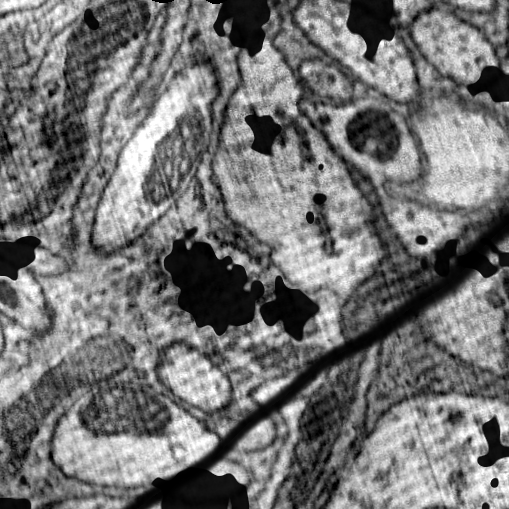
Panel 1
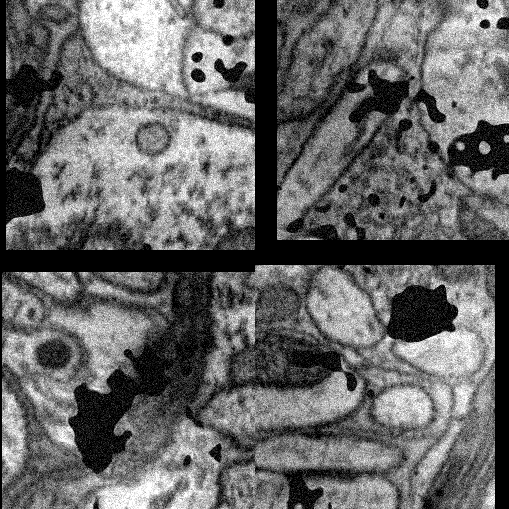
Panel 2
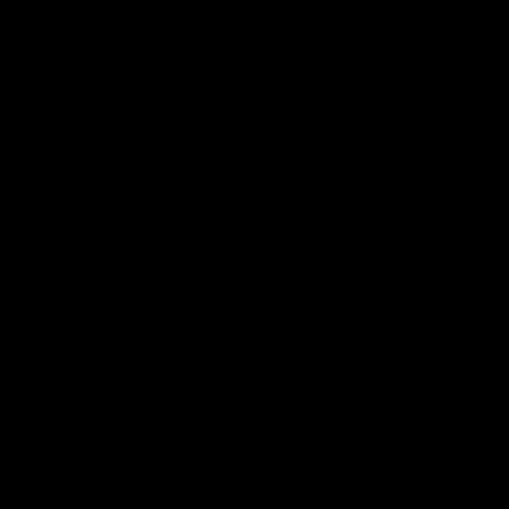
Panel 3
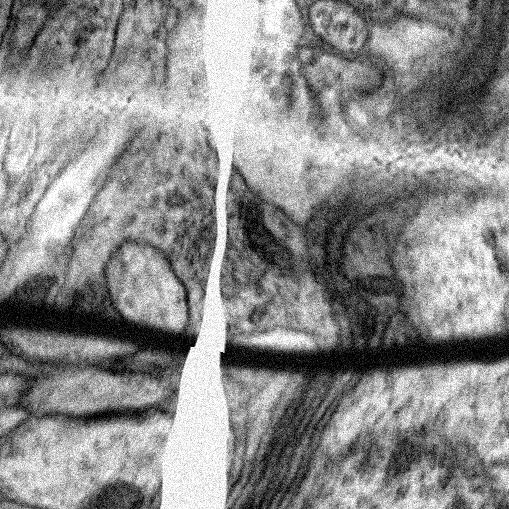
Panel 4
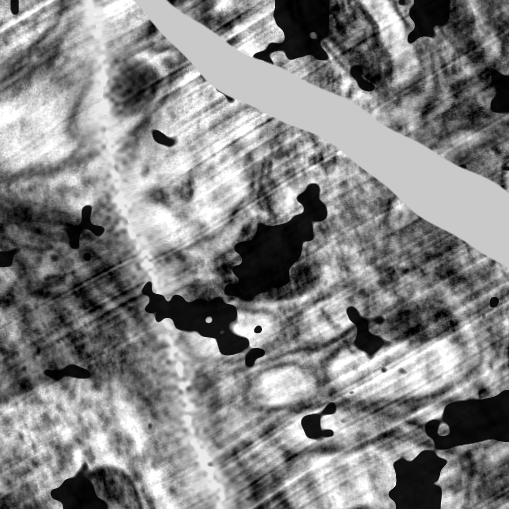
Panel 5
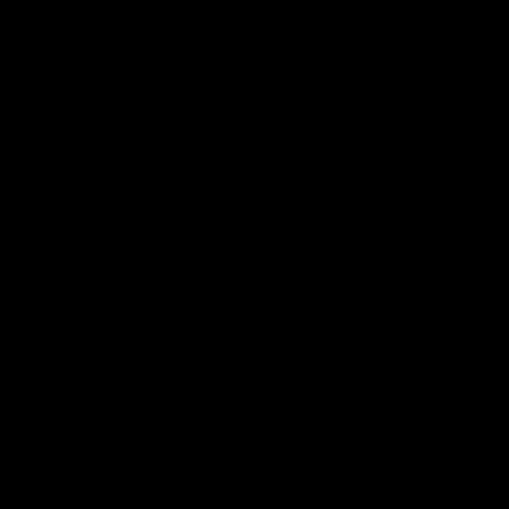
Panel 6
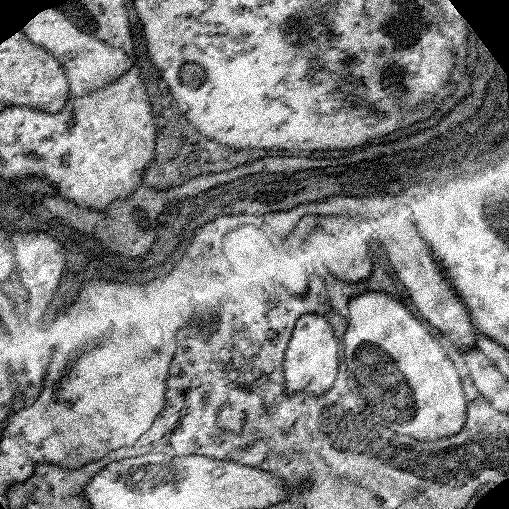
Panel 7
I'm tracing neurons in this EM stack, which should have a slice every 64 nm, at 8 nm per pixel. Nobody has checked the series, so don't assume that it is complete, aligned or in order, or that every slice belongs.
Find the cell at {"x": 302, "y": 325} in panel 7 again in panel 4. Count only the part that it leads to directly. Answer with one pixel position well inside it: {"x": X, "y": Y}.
{"x": 143, "y": 286}

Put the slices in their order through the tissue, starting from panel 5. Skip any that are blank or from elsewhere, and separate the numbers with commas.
5, 1, 7, 2, 4

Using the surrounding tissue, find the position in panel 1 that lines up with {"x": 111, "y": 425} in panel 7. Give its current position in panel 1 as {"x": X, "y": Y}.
{"x": 237, "y": 162}

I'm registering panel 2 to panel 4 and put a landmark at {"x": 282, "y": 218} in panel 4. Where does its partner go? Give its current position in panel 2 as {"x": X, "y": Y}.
{"x": 493, "y": 200}

